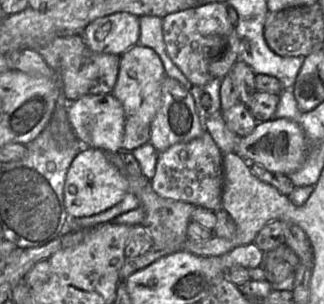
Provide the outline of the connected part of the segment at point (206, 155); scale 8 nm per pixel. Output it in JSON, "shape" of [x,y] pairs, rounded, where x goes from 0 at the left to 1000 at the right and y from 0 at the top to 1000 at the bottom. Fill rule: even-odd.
{"shape":[[[630,431],[614,451],[540,474],[488,503],[481,566],[466,589],[472,625],[497,648],[590,668],[657,697],[685,684],[688,507],[654,447]]]}

